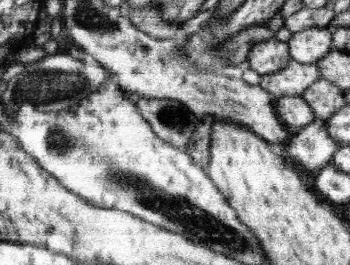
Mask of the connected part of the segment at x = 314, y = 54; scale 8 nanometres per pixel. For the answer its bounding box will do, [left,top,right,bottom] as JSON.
[286,28,331,65]

